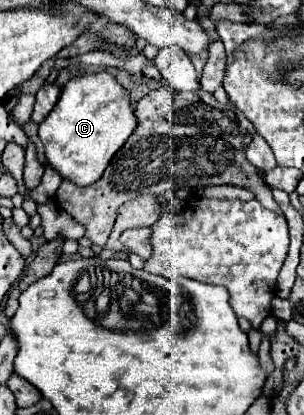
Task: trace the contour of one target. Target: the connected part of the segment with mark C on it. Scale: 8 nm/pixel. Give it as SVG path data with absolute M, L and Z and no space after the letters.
M107 72L71 78L63 90L59 90L57 84L45 84L35 98L31 122L39 124L49 114L45 122L39 124L39 138L45 146L45 158L49 166L61 174L61 178L75 182L77 186L91 186L97 182L115 152L125 144L137 126L127 90L123 90Z

